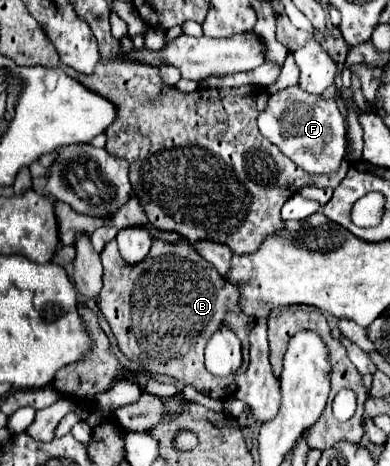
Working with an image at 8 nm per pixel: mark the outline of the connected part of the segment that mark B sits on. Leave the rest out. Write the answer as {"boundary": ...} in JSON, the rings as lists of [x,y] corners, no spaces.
{"boundary":[[[114,239],[100,255],[104,265],[104,285],[98,295],[98,307],[114,331],[120,351],[130,361],[138,361],[150,373],[170,375],[212,399],[228,399],[234,395],[234,377],[216,377],[206,371],[204,343],[222,323],[228,323],[242,341],[242,371],[246,371],[248,333],[254,327],[254,319],[236,307],[238,289],[226,283],[222,275],[184,241],[152,243],[148,257],[136,265],[126,265],[120,259]]]}

